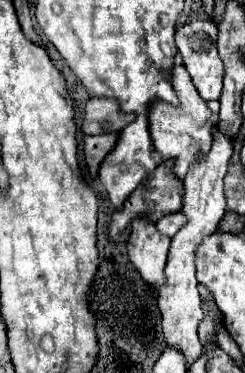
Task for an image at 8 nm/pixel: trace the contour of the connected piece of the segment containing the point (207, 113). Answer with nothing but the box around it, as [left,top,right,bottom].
[149,64,215,180]

